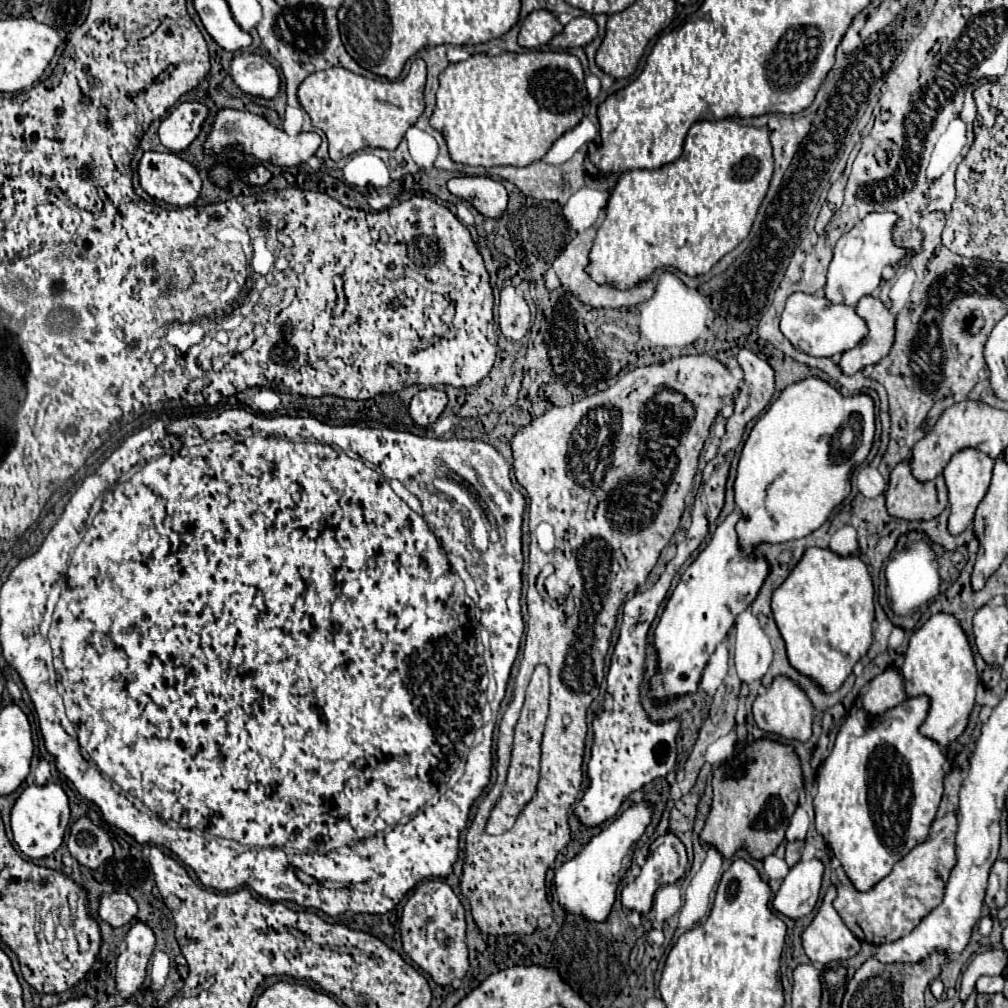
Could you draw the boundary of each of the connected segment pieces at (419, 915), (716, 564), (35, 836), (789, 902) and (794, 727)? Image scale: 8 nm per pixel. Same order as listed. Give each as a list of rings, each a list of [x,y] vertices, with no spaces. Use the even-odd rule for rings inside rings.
[[[426,880],[416,886],[404,906],[400,934],[404,952],[412,958],[412,962],[416,962],[424,972],[428,972],[436,984],[444,986],[450,984],[454,978],[464,978],[468,970],[468,948],[464,942],[464,908],[446,882]]]
[[[740,510],[726,516],[708,546],[690,564],[690,568],[686,568],[662,612],[654,632],[658,674],[650,680],[650,696],[656,700],[694,694],[698,690],[702,670],[710,654],[730,632],[736,616],[756,600],[770,574],[770,562],[764,556],[748,556],[740,548],[736,524],[744,518],[746,516]]]
[[[48,782],[44,786],[30,784],[22,790],[22,794],[16,798],[12,806],[10,824],[12,824],[14,842],[28,858],[46,858],[62,844],[68,820],[70,820],[68,796],[60,784],[56,782]]]
[[[816,858],[792,866],[778,894],[772,900],[774,910],[788,916],[790,920],[810,914],[818,902],[822,874],[824,874],[824,866]]]
[[[774,678],[772,686],[754,700],[752,710],[754,710],[754,720],[758,728],[764,732],[770,732],[788,740],[800,740],[800,742],[806,742],[812,736],[814,708],[810,706],[810,700],[806,698],[806,694],[802,694],[802,690],[798,690],[798,686],[790,682],[790,678]]]

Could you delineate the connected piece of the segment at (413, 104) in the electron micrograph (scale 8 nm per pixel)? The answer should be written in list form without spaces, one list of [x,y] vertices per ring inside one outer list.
[[[416,58],[406,78],[398,80],[370,80],[352,74],[344,68],[330,68],[310,74],[298,88],[298,102],[310,116],[312,124],[328,138],[332,160],[340,160],[362,148],[396,150],[406,130],[414,126],[424,110],[426,64]]]

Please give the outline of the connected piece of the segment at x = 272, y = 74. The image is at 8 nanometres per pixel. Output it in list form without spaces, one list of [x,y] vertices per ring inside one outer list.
[[[238,54],[230,64],[236,86],[252,96],[274,98],[280,88],[276,68],[260,54]]]

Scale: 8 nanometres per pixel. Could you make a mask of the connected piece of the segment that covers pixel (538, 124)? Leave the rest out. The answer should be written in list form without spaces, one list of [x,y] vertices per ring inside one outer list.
[[[504,52],[500,56],[486,56],[486,54],[474,54],[470,56],[466,62],[458,62],[458,64],[450,64],[442,74],[440,74],[440,88],[436,92],[436,110],[430,118],[430,126],[436,128],[446,144],[448,144],[448,152],[450,158],[454,162],[460,164],[468,164],[468,166],[528,166],[536,160],[540,160],[546,150],[568,130],[572,130],[574,126],[578,126],[578,122],[584,116],[584,106],[586,106],[586,88],[584,88],[584,70],[582,64],[576,56],[568,54],[568,52],[526,52],[526,54],[512,54],[512,52]]]

